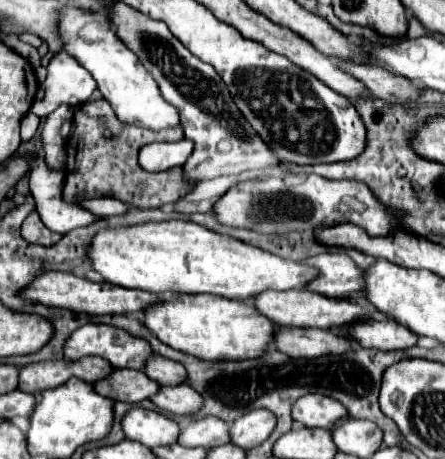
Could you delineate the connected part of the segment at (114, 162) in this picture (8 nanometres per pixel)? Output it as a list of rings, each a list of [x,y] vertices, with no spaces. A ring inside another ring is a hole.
[[[105,99],[83,103],[75,111],[75,135],[67,141],[63,199],[67,203],[77,203],[97,197],[115,197],[139,209],[157,209],[165,203],[175,203],[183,199],[193,189],[193,185],[183,181],[181,167],[173,167],[161,173],[149,173],[141,169],[137,163],[137,153],[143,145],[151,141],[179,141],[179,139],[183,139],[181,129],[149,131],[121,123]],[[103,129],[109,129],[113,137],[107,139],[103,135]]]

